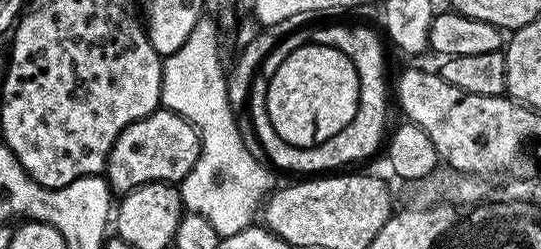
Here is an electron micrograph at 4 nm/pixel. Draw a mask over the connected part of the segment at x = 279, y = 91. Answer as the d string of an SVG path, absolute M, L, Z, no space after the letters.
M300 45L287 59L277 61L277 70L269 77L269 86L265 88L267 115L271 119L271 127L287 143L302 149L323 143L331 139L331 135L339 135L351 119L355 119L355 111L359 107L359 75L355 71L355 63L349 58L344 48L335 45Z

